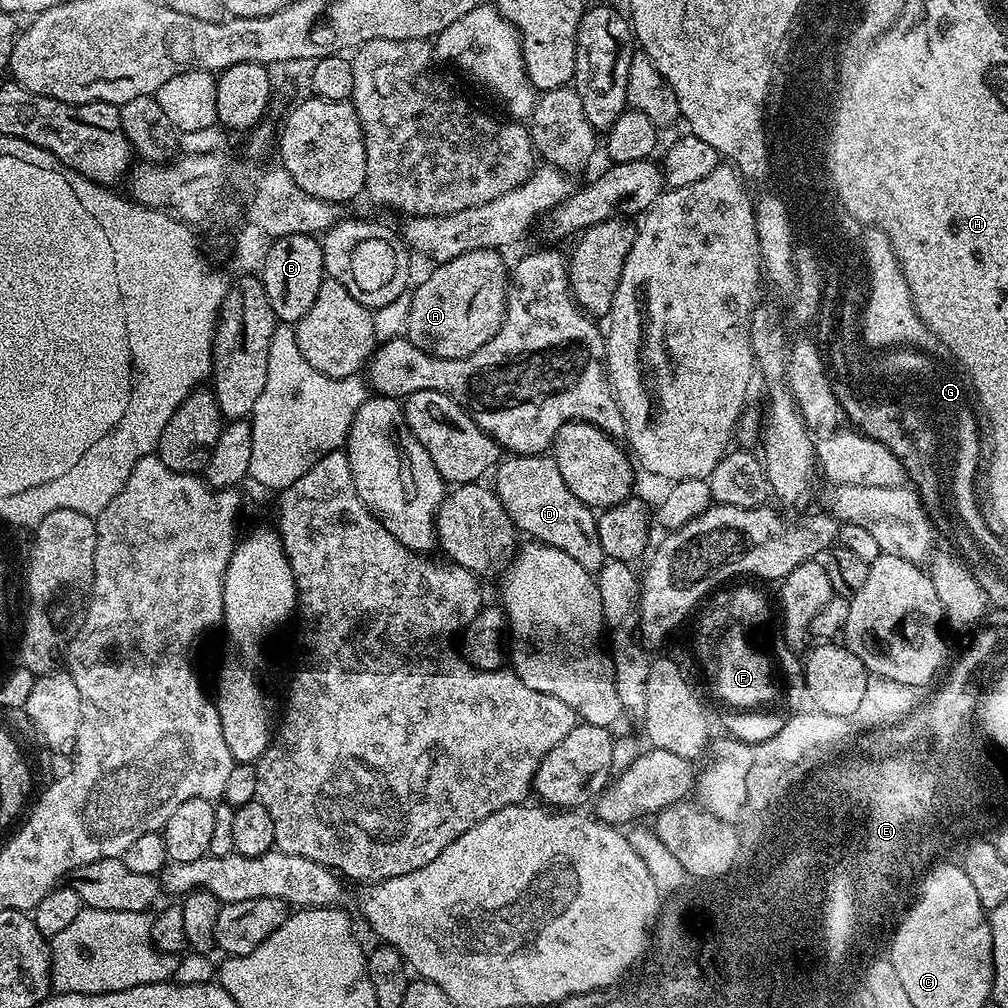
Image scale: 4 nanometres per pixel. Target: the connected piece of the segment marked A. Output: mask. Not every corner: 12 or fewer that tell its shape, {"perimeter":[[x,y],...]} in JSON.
{"perimeter":[[462,253],[411,293],[407,340],[466,358],[500,329],[510,272]]}

